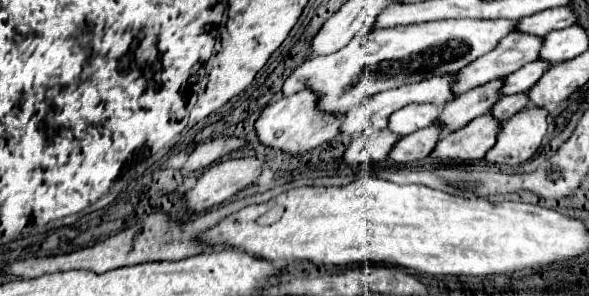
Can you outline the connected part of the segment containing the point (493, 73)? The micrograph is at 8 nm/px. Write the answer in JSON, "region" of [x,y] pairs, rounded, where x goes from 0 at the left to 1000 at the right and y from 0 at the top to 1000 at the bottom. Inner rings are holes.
{"region":[[[868,108],[864,122],[857,122],[834,176],[827,176],[823,189],[803,203],[796,223],[789,223],[789,236],[779,236],[772,250],[772,277],[766,291],[769,324],[783,324],[793,304],[803,304],[810,291],[820,291],[823,277],[844,270],[844,264],[857,264],[871,243],[878,243],[885,223],[912,203],[915,189],[915,162],[919,162],[919,128],[915,122],[902,122],[902,115],[885,115],[885,108]]]}

